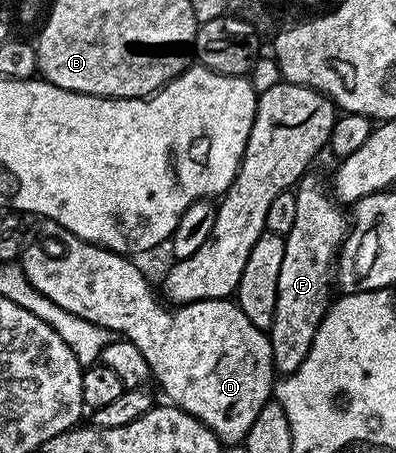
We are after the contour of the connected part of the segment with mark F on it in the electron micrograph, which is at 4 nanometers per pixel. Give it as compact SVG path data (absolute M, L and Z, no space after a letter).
M303 177L296 187L296 221L292 223L292 232L284 235L284 261L280 280L276 280L276 312L268 331L274 368L282 376L294 374L312 348L312 340L332 301L332 271L338 247L348 229L347 215L346 218L342 215L343 207L331 197L327 187L325 190L310 177Z

